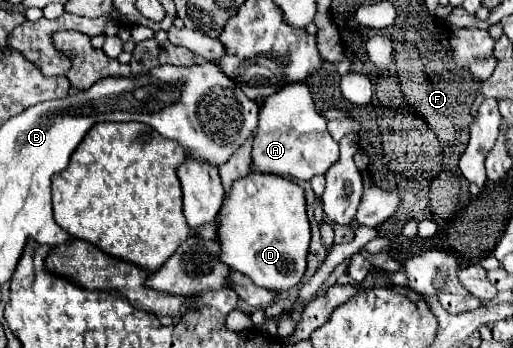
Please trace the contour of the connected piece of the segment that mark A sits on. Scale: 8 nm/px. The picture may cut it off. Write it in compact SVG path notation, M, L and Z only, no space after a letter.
M289 84L263 100L259 114L259 128L253 138L253 164L251 164L253 172L311 180L315 174L325 174L327 168L333 164L333 160L337 160L337 142L327 132L327 120L317 114L311 92L307 90L305 84Z

